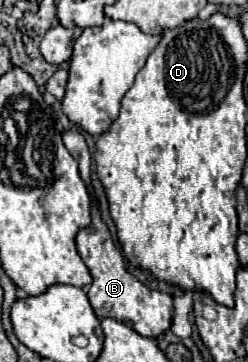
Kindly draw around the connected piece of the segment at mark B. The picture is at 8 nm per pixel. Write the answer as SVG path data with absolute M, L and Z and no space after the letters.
M91 205L91 225L83 227L77 233L75 243L77 243L77 251L83 259L83 263L87 265L87 269L93 277L87 297L89 297L91 307L99 319L111 317L115 321L125 323L127 327L131 327L139 335L151 337L151 339L155 339L157 335L165 333L171 327L171 297L161 291L151 291L147 285L137 281L127 271L123 255L115 247L107 225L101 221L99 209L97 209L97 213L93 213L93 205Z

